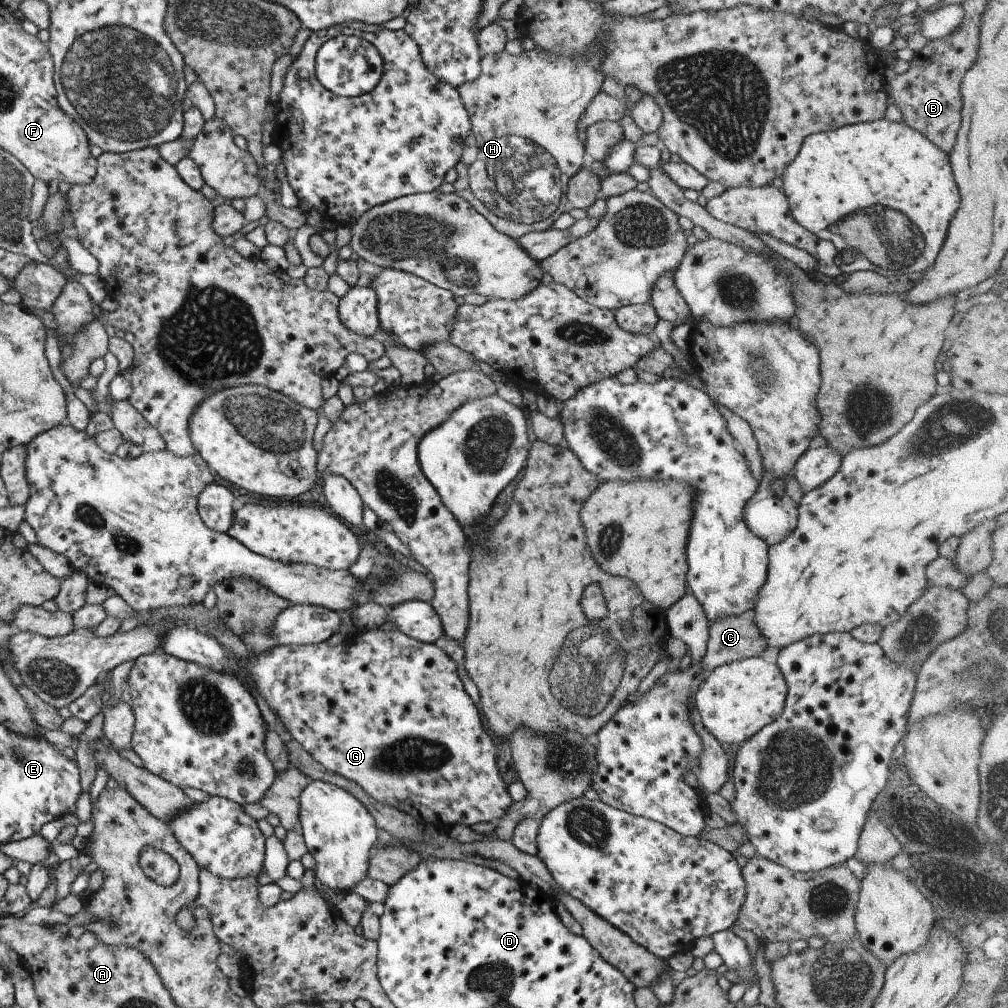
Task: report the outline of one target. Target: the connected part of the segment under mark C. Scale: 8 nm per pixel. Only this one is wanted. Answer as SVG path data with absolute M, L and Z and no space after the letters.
M752 611L737 616L721 616L708 623L706 651L699 668L706 677L719 665L760 657L766 649L767 642L753 622Z

